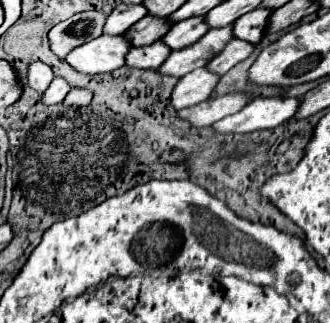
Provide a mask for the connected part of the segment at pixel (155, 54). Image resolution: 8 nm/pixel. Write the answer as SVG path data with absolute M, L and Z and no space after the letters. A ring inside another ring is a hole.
M157 40L149 46L133 48L127 54L127 66L133 66L133 68L159 68L159 64L163 64L163 60L167 60L169 54L171 54L171 48L167 48L167 44L161 44Z

